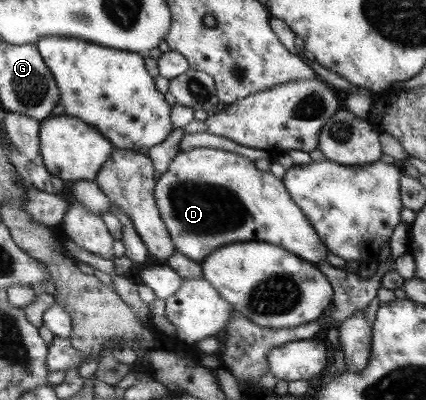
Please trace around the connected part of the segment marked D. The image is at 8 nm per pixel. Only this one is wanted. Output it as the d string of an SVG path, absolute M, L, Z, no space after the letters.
M207 147L180 150L156 184L156 199L176 250L202 263L218 247L246 241L278 245L317 264L332 253L301 207L292 202L285 182L258 170L235 152Z

